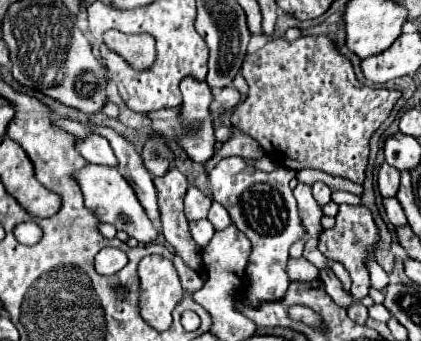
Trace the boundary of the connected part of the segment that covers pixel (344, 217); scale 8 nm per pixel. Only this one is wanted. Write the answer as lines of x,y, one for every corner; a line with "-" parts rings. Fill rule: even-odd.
348,204
339,205
338,215
336,215
336,225
332,229
324,229
318,237
318,249
334,261
340,261
350,277
352,277
352,295
356,301
364,299
370,291
370,277
368,277
368,267
366,267
366,259
374,257
374,249
376,243
380,241
380,233
378,227
372,219
370,210
363,206
351,206

